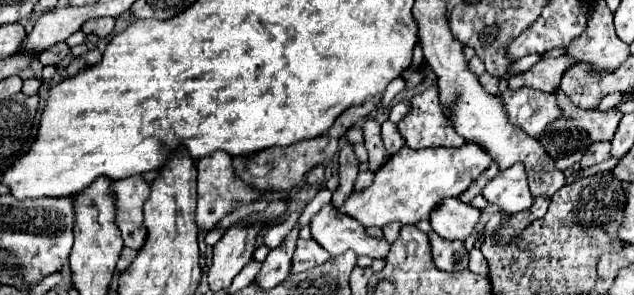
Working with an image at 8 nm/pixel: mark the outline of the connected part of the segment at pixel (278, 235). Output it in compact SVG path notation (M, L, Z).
M303 208L290 214L285 221L264 230L263 243L271 250L278 247L296 224Z

